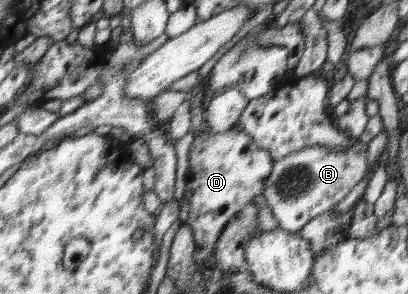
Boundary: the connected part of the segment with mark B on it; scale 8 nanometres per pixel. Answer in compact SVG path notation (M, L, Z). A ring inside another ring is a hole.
M379 114L369 118L363 134L355 139L354 146L346 152L335 148L305 147L281 161L275 161L263 196L279 227L299 234L307 222L332 210L357 183L364 182L367 176L368 144L381 132L382 126L383 120Z

